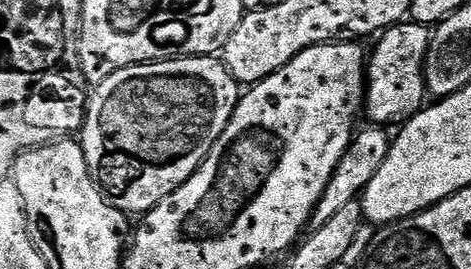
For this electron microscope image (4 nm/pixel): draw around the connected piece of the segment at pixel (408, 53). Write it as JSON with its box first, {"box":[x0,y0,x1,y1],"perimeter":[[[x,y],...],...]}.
{"box":[365,21,431,125],"perimeter":[[[404,21],[388,27],[386,31],[378,36],[379,44],[375,47],[375,52],[370,52],[365,63],[365,74],[367,76],[367,94],[365,96],[365,115],[372,124],[402,125],[407,120],[419,114],[423,110],[429,99],[427,89],[427,77],[425,74],[425,64],[427,61],[427,51],[431,48],[431,31],[422,23],[414,21]]]}

